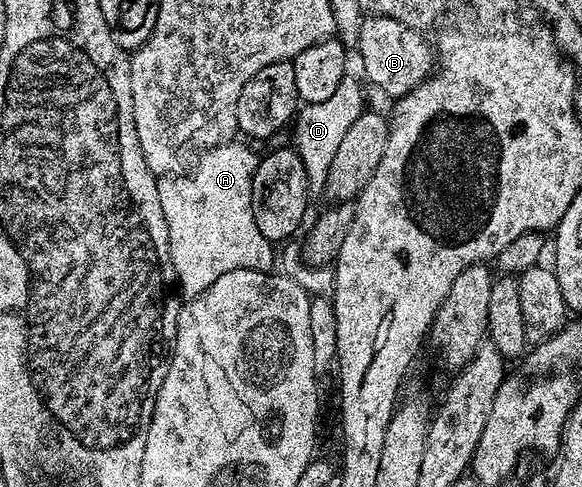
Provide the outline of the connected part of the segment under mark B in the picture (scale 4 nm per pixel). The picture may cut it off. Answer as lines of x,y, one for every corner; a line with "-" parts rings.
388,16
363,17
356,53
362,57
362,66
366,69
365,81
379,86
390,100
402,98
416,89
431,73
436,62
431,43
429,46
422,37
419,31
400,24
400,20
392,20

